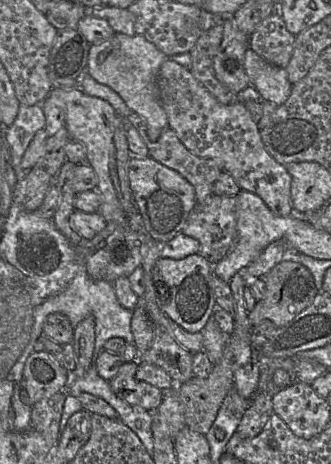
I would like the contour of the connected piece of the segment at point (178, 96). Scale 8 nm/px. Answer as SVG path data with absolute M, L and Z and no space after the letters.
M167 58L157 76L159 98L166 112L168 126L183 145L200 158L218 159L241 190L258 195L277 216L294 215L291 204L291 176L265 149L257 124L239 101L224 105L199 83L189 69Z

